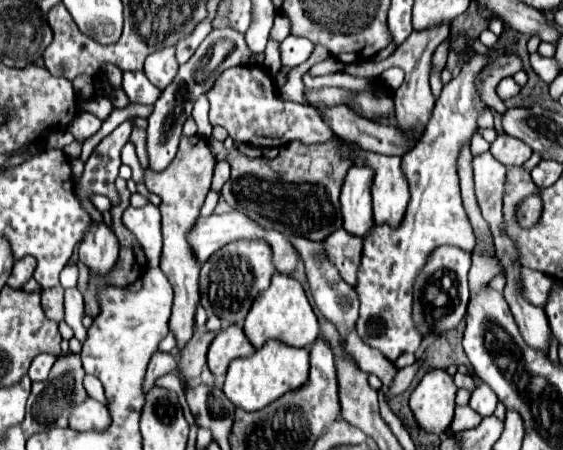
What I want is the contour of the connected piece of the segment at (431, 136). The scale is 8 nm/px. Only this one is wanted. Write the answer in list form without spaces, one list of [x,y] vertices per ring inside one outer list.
[[[507,26],[499,36],[497,44],[489,48],[489,54],[473,54],[441,92],[441,98],[435,104],[433,120],[425,128],[423,138],[413,150],[403,156],[401,168],[405,170],[411,200],[399,228],[389,228],[383,224],[377,232],[365,236],[365,256],[361,258],[361,276],[357,284],[357,294],[361,300],[357,330],[359,336],[373,344],[385,358],[397,360],[405,352],[417,352],[421,346],[421,332],[413,320],[413,284],[419,272],[425,268],[429,254],[443,246],[459,246],[471,252],[477,244],[471,222],[463,210],[457,160],[463,146],[467,146],[473,134],[479,130],[477,120],[483,110],[489,106],[483,102],[477,84],[483,78],[483,72],[511,46],[517,42],[513,28]]]

